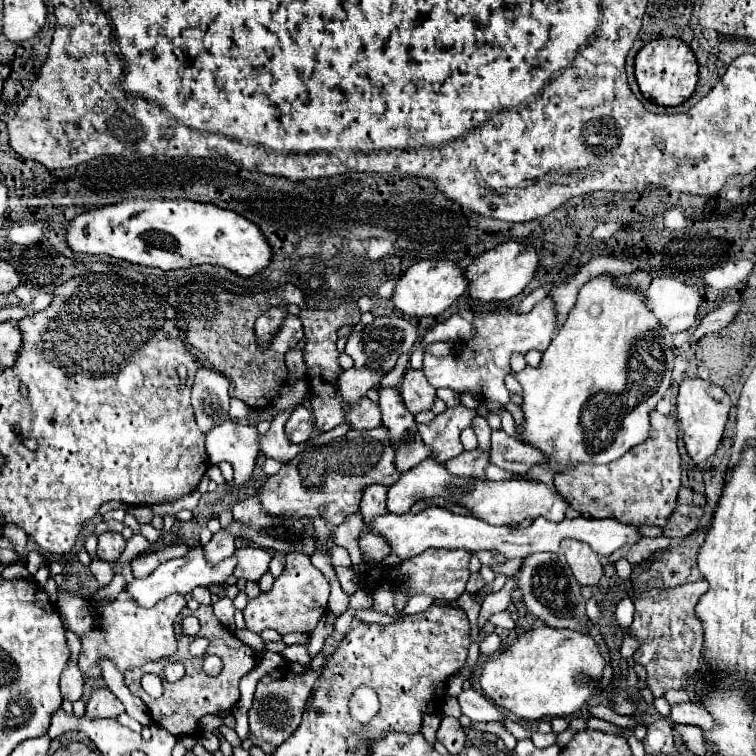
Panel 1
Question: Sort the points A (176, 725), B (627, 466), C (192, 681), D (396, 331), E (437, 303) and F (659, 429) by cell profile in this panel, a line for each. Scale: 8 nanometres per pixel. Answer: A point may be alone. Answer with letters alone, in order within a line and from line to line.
A C
B F
D
E

